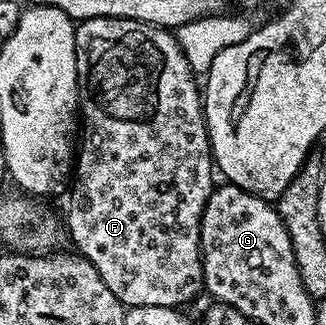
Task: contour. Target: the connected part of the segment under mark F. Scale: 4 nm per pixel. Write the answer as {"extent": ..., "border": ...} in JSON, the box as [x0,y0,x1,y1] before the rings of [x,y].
{"extent":[67,16,215,309],"border":[[[96,16],[90,20],[82,20],[76,25],[77,33],[75,34],[75,54],[77,55],[77,98],[79,101],[79,147],[75,152],[75,171],[71,176],[71,191],[69,196],[69,224],[67,220],[67,236],[74,244],[76,251],[84,256],[86,260],[91,262],[91,266],[95,266],[95,270],[99,270],[99,278],[103,278],[103,282],[107,282],[107,290],[111,290],[111,294],[115,294],[115,298],[119,298],[119,302],[125,305],[126,309],[138,308],[139,306],[163,306],[164,308],[180,309],[181,304],[189,304],[197,295],[202,295],[205,279],[203,278],[203,266],[201,265],[201,215],[205,209],[207,198],[213,193],[215,187],[215,165],[213,163],[213,153],[209,151],[209,132],[205,128],[205,114],[203,111],[203,92],[195,81],[195,74],[191,70],[191,66],[187,62],[187,58],[183,54],[181,44],[177,40],[176,35],[168,28],[157,28],[153,24],[144,24],[138,20],[124,20],[123,18],[115,18],[114,16]]]}

